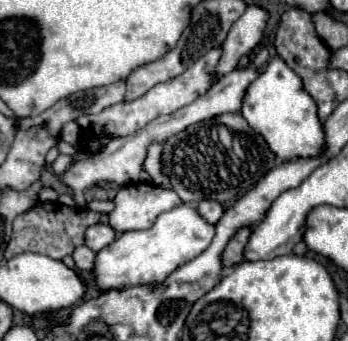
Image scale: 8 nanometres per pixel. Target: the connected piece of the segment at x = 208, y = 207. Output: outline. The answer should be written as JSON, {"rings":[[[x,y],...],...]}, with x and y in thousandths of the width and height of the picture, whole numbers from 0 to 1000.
{"rings":[[[578,587],[560,616],[566,616],[601,657],[624,657],[629,639],[641,633],[641,610],[635,610],[635,598],[618,592],[618,587]]]}

